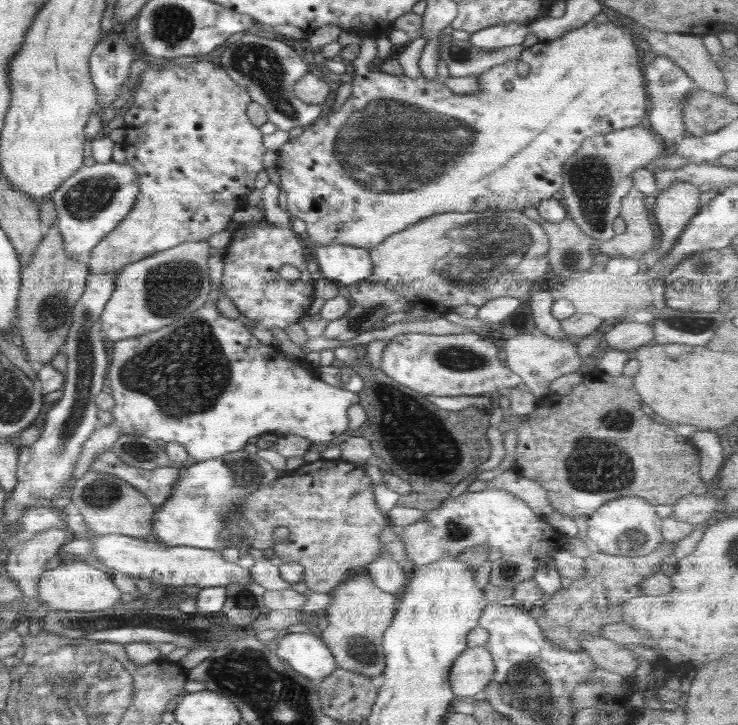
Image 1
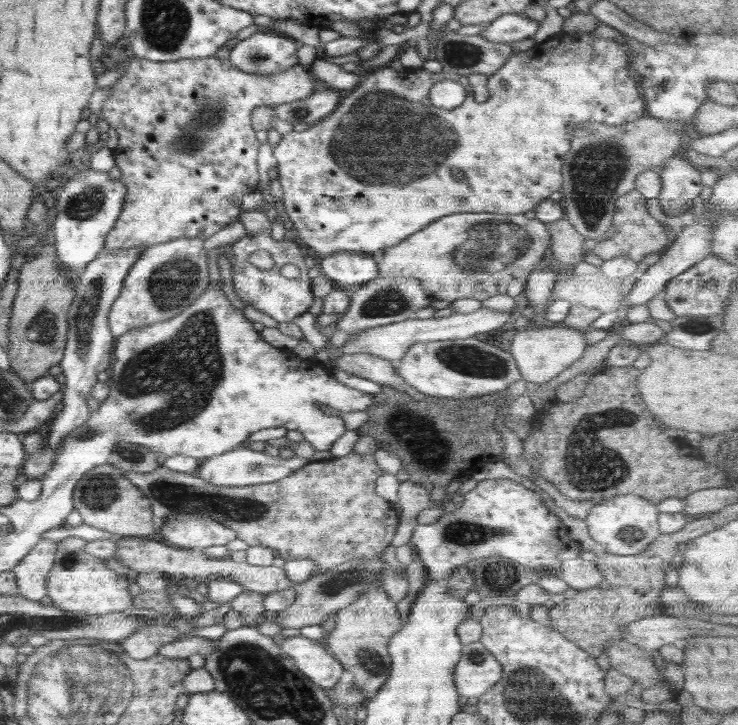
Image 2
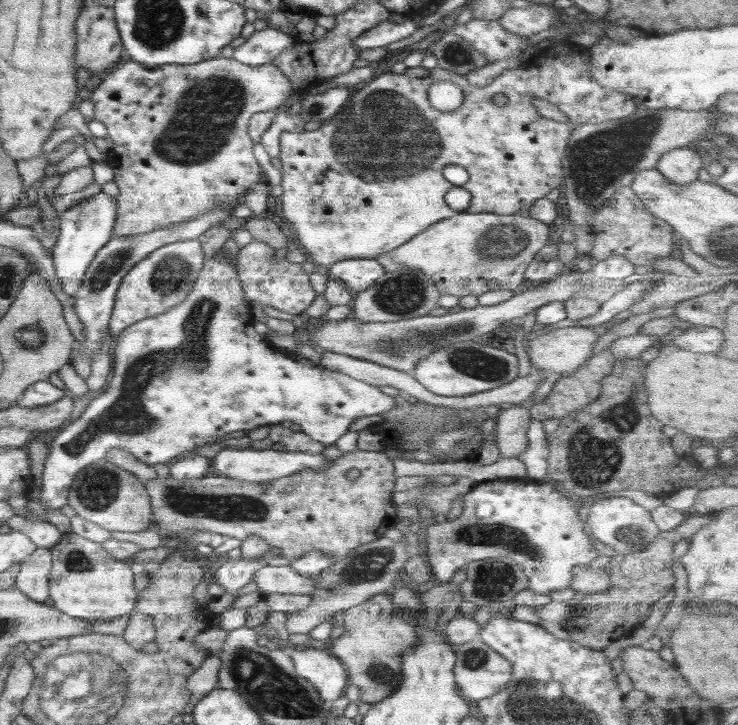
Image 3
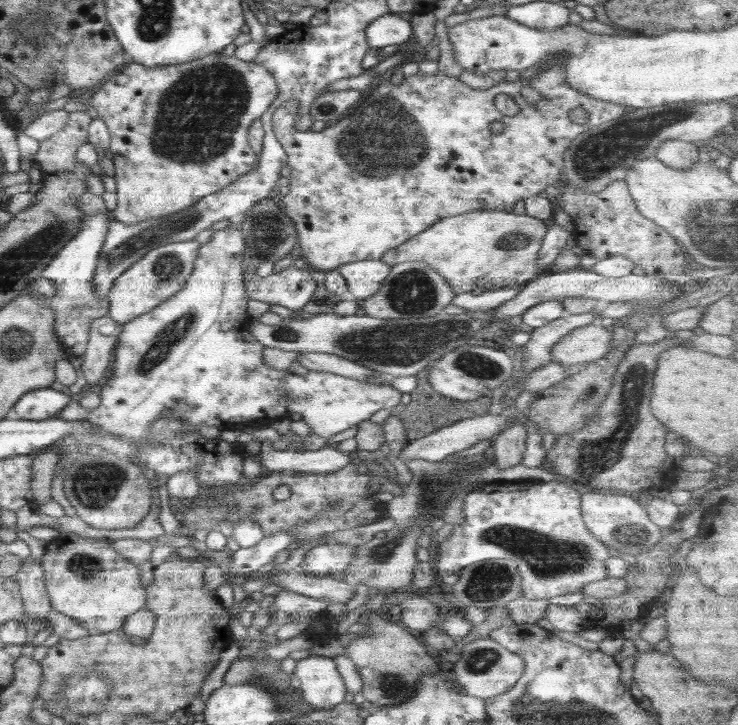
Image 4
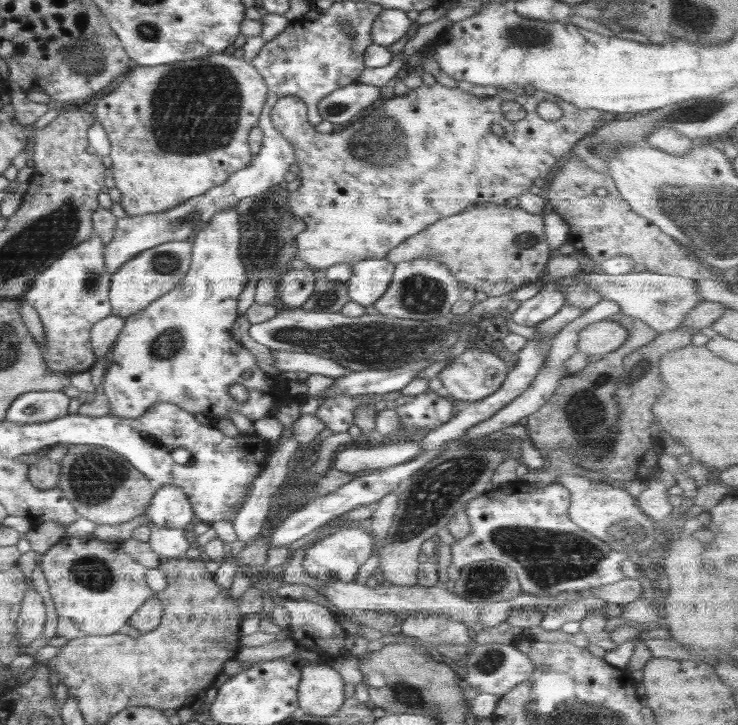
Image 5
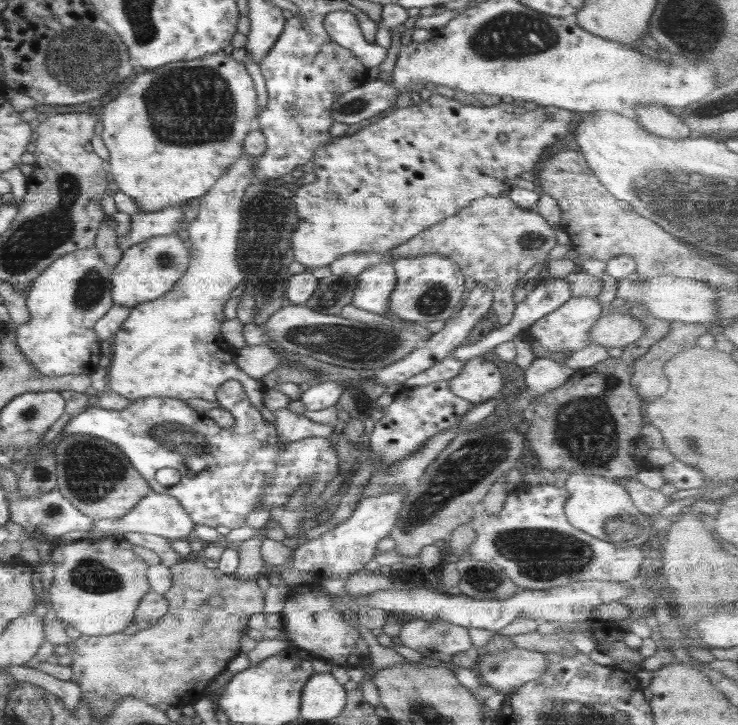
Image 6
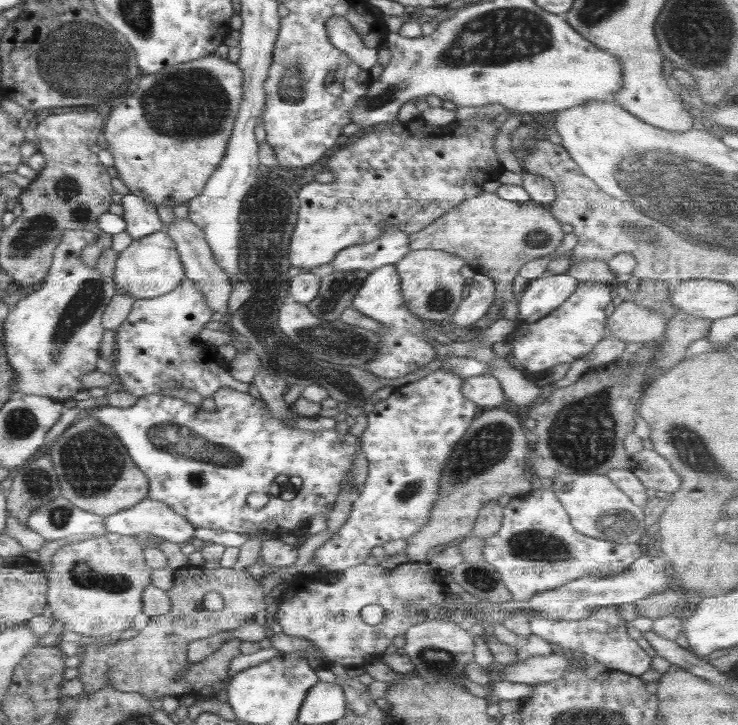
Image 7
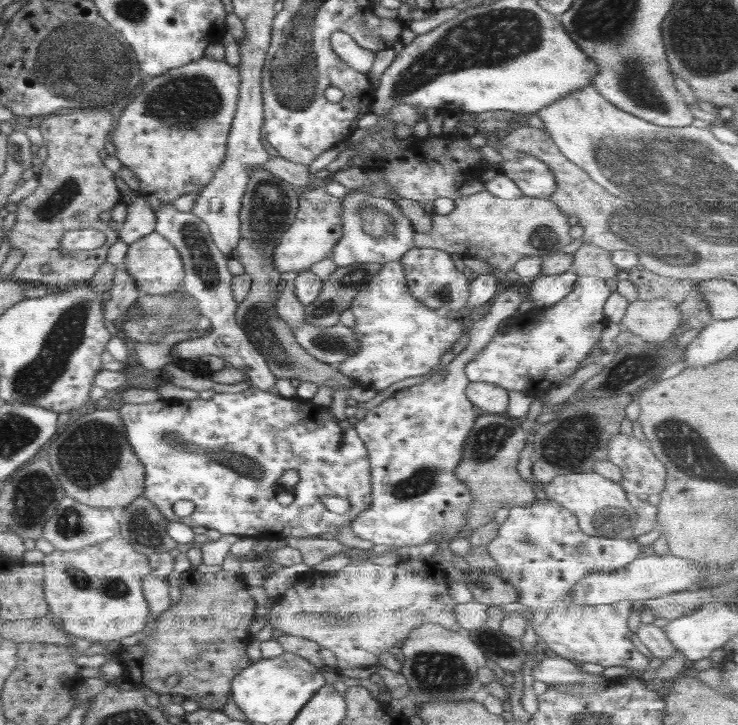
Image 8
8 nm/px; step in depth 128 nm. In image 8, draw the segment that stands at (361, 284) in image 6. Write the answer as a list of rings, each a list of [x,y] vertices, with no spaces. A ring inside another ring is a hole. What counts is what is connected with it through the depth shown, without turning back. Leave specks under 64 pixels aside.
[[[399,260],[381,265],[376,276],[371,277],[368,284],[356,294],[350,310],[356,319],[352,330],[360,343],[360,350],[335,366],[344,376],[355,380],[358,391],[383,391],[404,378],[432,374],[440,367],[440,358],[444,356],[444,352],[466,331],[466,321],[462,319],[461,314],[432,310],[409,293],[408,281],[404,277],[404,266]]]

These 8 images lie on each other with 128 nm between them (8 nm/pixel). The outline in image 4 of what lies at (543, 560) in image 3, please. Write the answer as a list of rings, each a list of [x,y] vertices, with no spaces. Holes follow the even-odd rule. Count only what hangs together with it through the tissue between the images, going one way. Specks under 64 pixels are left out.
[[[566,481],[543,482],[532,486],[500,486],[496,482],[482,483],[468,492],[464,501],[464,522],[454,526],[452,533],[442,538],[438,546],[436,575],[459,574],[463,568],[477,562],[504,560],[514,564],[518,576],[523,578],[521,587],[524,596],[530,599],[552,598],[561,594],[580,591],[592,581],[608,577],[604,561],[612,554],[587,528],[581,515],[581,492],[572,490]]]

